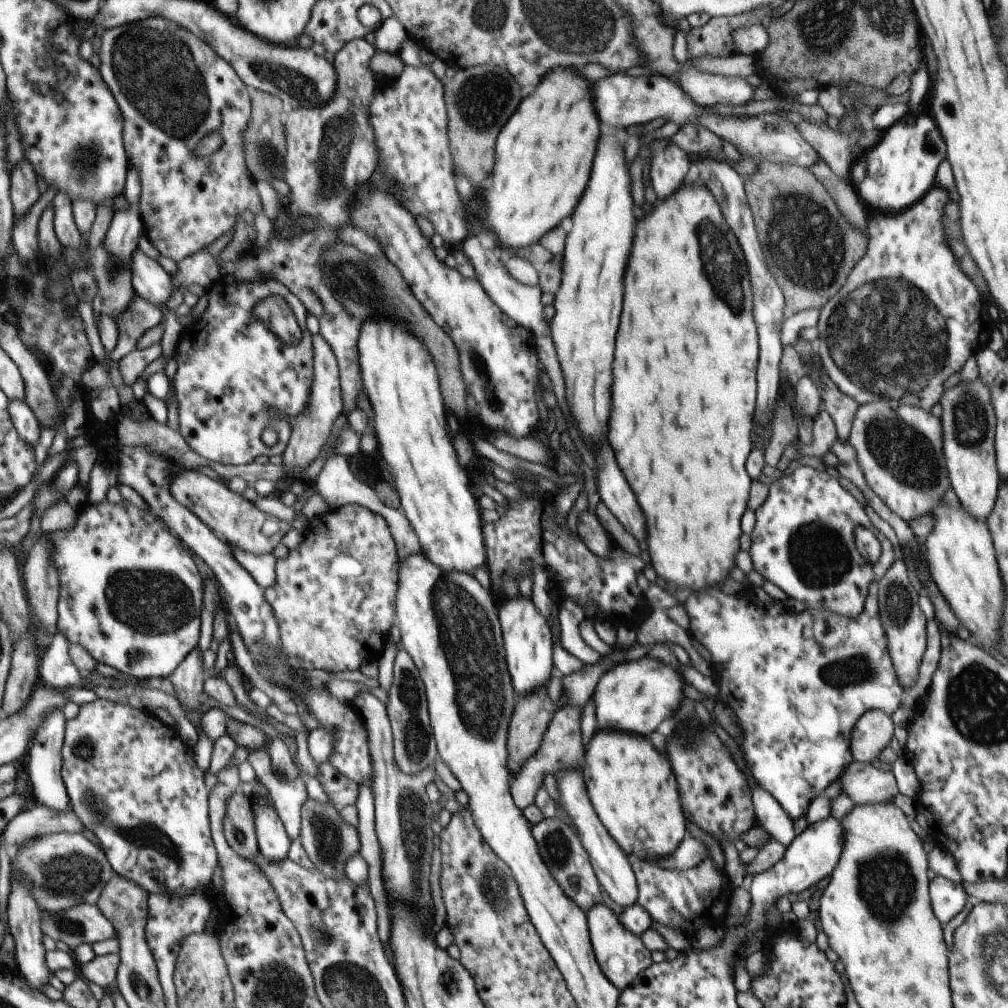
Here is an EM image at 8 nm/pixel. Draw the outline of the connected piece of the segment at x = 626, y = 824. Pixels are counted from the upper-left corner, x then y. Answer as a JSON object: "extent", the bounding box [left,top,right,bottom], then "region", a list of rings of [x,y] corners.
{"extent":[581,728,686,862],"region":[[[596,728],[586,746],[581,772],[594,812],[624,854],[656,862],[684,840],[686,820],[670,764],[639,734]]]}

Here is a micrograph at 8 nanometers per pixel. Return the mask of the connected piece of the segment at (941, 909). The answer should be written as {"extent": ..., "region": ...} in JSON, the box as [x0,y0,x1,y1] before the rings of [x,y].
{"extent":[929,875,967,926],"region":[[[936,875],[930,881],[929,895],[934,914],[938,916],[943,926],[960,914],[967,900],[967,892],[963,884],[956,884],[942,875]]]}

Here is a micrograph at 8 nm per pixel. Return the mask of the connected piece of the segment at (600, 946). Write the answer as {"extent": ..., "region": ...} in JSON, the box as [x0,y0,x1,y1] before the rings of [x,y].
{"extent":[587,902,654,991],"region":[[[603,902],[596,903],[589,908],[587,925],[596,960],[606,978],[618,990],[623,991],[629,987],[642,971],[654,963],[650,956],[651,952],[642,942],[641,935],[634,934],[630,929],[625,929],[619,916]]]}

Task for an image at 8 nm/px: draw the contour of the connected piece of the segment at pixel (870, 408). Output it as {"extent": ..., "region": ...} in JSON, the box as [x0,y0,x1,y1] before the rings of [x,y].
{"extent":[848,399,950,522],"region":[[[887,399],[861,403],[848,442],[856,449],[868,486],[904,522],[932,513],[950,488],[941,420],[920,407],[895,405]]]}

